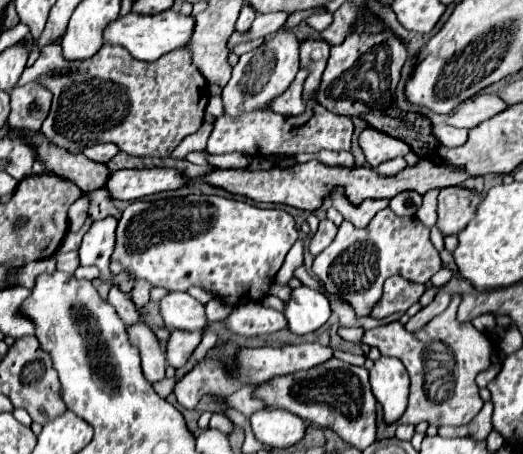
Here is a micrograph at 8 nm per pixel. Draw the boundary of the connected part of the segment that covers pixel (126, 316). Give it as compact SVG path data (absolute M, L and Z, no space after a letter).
M112 286L110 288L110 294L108 294L108 304L114 306L116 314L120 316L120 320L124 324L134 324L140 320L140 314L138 314L138 308L134 306L134 302L130 300L128 294L122 294L122 290L118 290L118 286Z

